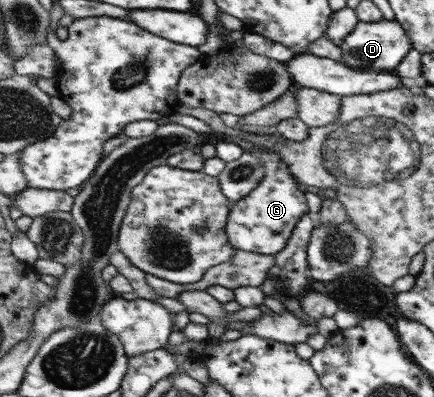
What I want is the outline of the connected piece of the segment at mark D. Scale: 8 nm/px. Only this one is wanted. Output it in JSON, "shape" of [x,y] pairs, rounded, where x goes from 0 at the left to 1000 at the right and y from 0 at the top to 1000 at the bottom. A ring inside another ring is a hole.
{"shape":[[[908,50],[839,53],[816,63],[781,116],[788,161],[829,181],[906,179],[922,149],[947,123],[942,96],[931,73]]]}

